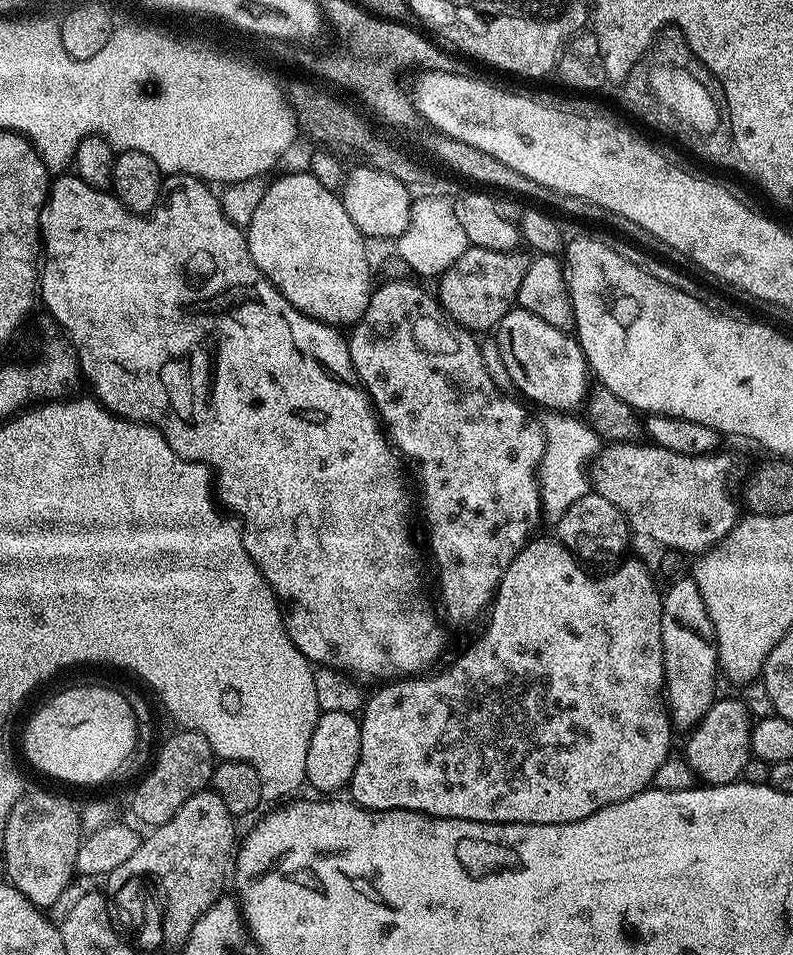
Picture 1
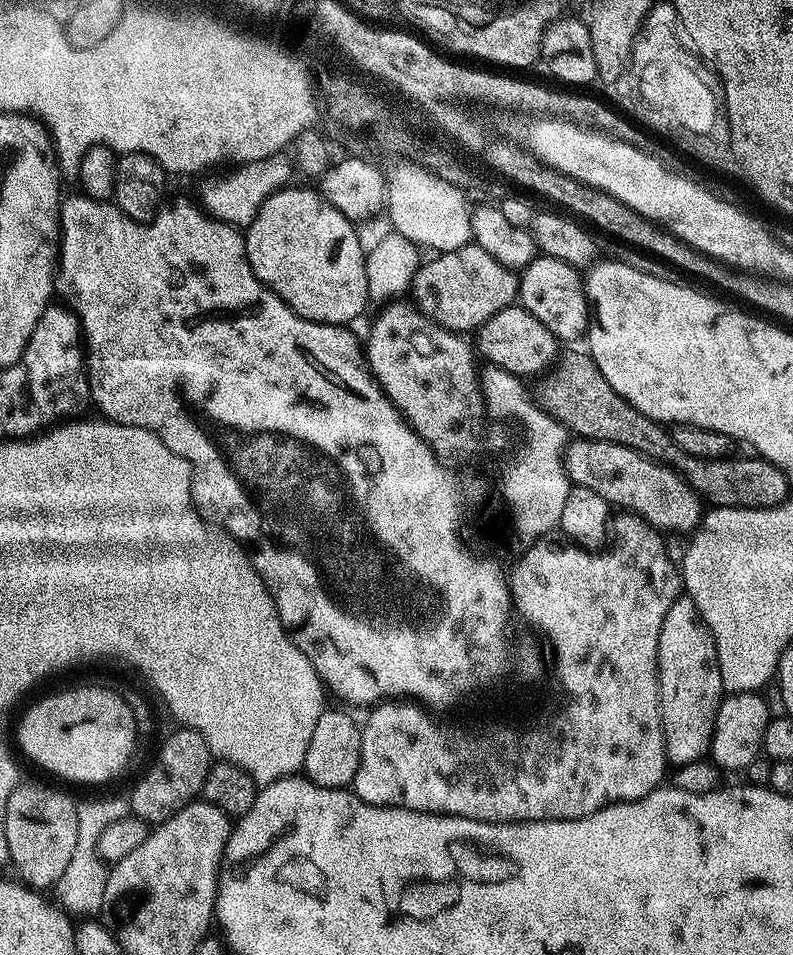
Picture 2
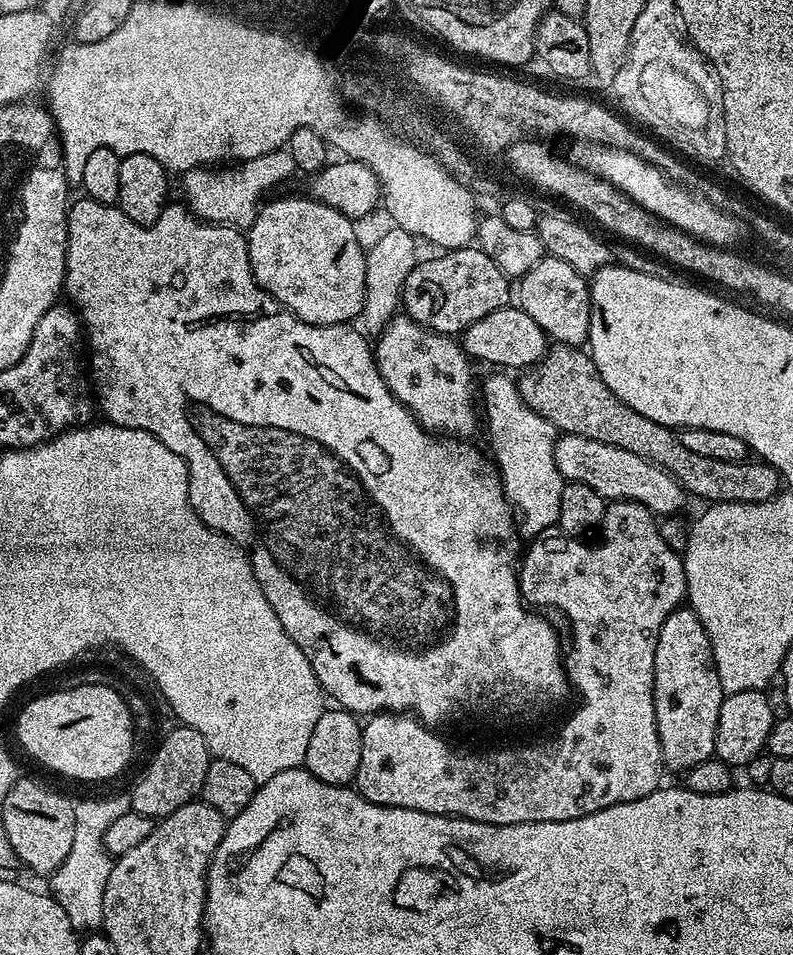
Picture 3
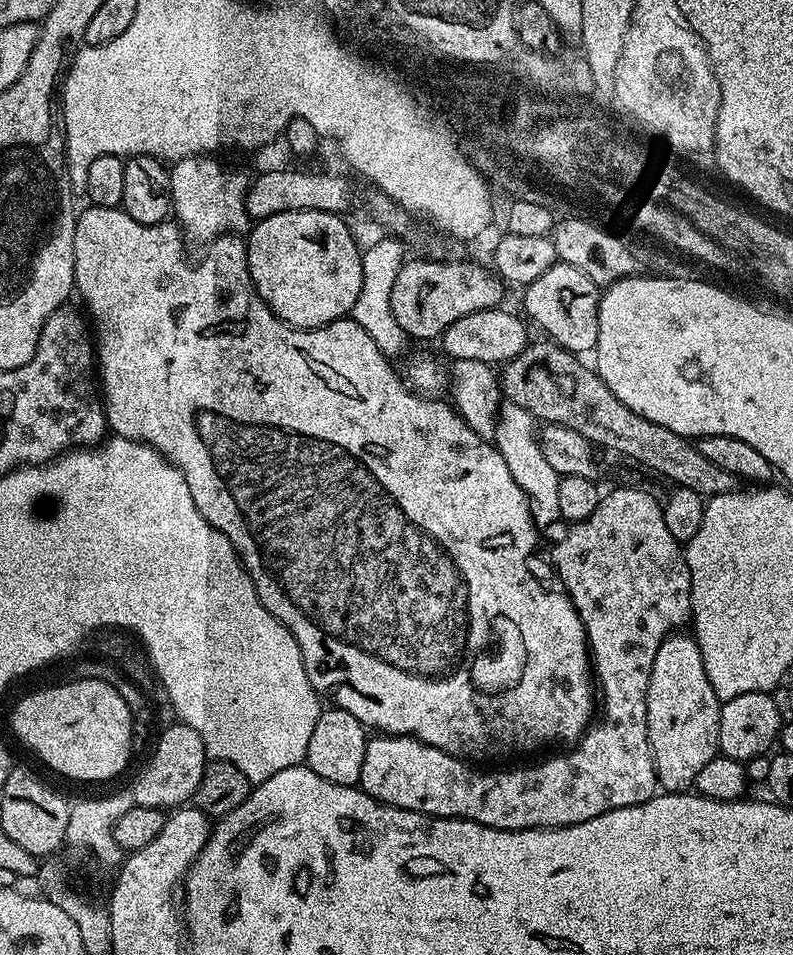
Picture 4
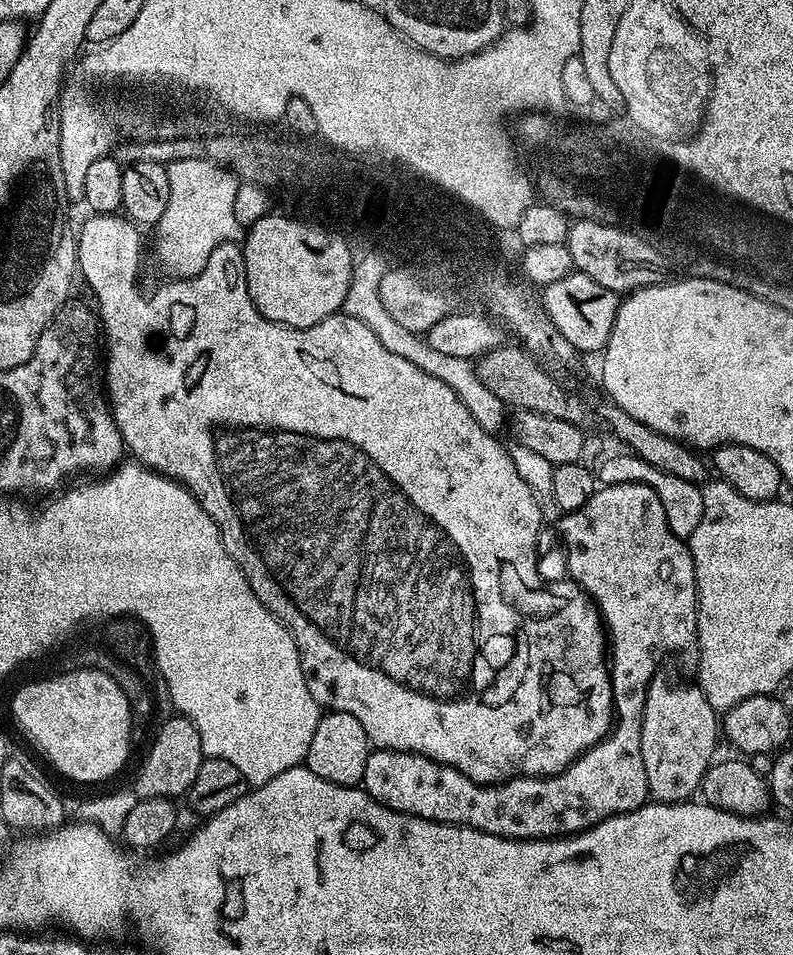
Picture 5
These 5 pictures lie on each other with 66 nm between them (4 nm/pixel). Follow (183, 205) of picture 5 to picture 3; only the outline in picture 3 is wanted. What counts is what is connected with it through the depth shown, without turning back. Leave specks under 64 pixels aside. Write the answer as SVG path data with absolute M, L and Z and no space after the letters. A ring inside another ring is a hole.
M287 147L278 148L275 152L267 152L258 158L233 163L225 168L228 168L225 172L215 172L217 169L212 166L193 168L183 177L185 196L183 199L187 207L201 221L210 224L227 224L229 228L241 230L251 228L252 223L256 221L257 211L265 199L264 192L270 191L275 184L290 179L298 172L294 157L288 152Z

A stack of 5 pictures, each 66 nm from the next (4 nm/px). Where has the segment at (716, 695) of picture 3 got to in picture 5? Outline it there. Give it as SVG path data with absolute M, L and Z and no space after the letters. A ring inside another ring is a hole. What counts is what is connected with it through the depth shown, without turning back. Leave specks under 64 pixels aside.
M657 670L646 690L640 739L642 766L646 766L649 797L662 804L691 801L699 793L702 778L717 755L712 723L715 720L717 723L718 713L706 702L706 694L702 694L699 683L691 683L687 684L672 672Z

